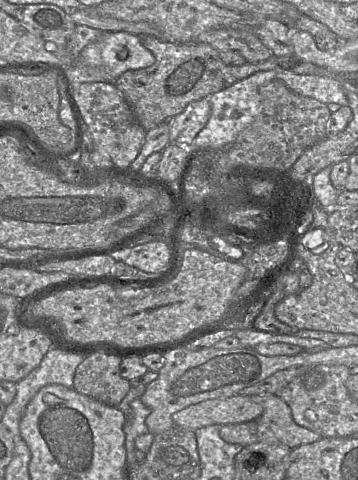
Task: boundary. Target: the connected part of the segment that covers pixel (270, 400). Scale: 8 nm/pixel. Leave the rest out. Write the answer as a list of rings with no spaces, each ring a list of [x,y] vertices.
[[[262,394],[250,397],[254,402],[263,407],[264,412],[259,418],[253,421],[221,425],[219,434],[224,441],[231,444],[239,444],[242,447],[257,442],[266,442],[274,445],[284,445],[292,450],[301,445],[316,442],[322,438],[319,433],[297,424],[292,418],[292,412],[289,405],[277,395]]]

